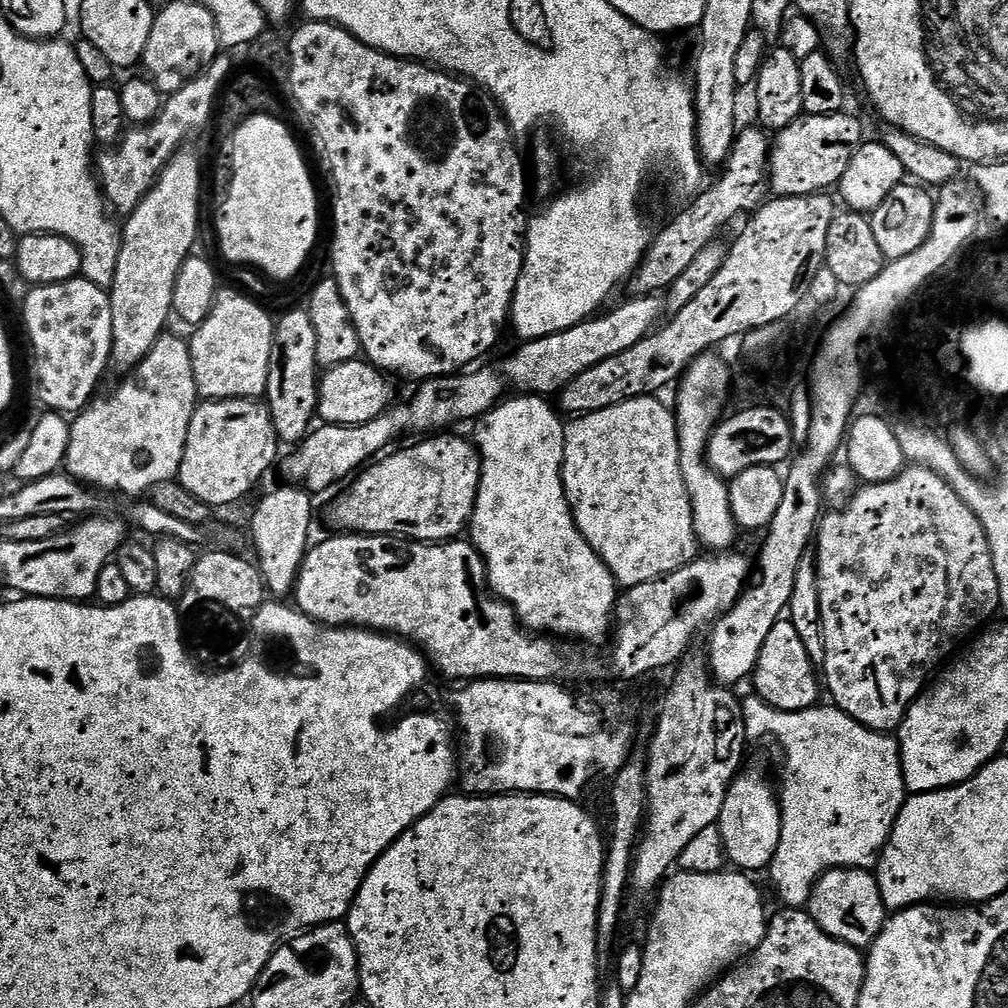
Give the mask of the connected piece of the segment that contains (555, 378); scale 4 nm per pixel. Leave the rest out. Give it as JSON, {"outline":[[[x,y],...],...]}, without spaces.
{"outline":[[[659,295],[636,296],[631,299],[618,305],[609,316],[600,314],[558,334],[523,341],[519,345],[521,348],[504,360],[505,378],[512,380],[516,387],[513,389],[521,393],[552,398],[563,392],[570,382],[574,382],[582,370],[590,370],[590,366],[598,366],[598,362],[606,362],[606,358],[614,358],[614,354],[630,350],[630,346],[645,340],[648,333],[661,323],[660,308],[662,312]]]}

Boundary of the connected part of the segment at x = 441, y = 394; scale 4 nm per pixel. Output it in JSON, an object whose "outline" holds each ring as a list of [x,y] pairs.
{"outline":[[[479,368],[463,374],[437,376],[435,380],[423,381],[417,387],[420,389],[417,390],[416,397],[409,404],[397,403],[376,420],[365,424],[324,424],[317,427],[304,437],[299,447],[289,451],[292,453],[284,460],[284,476],[288,479],[285,481],[292,486],[303,486],[312,494],[324,492],[331,484],[344,479],[347,481],[353,474],[359,473],[365,465],[375,461],[385,451],[383,448],[387,444],[394,443],[407,432],[436,434],[441,430],[451,429],[448,427],[459,420],[479,421],[481,416],[485,416],[506,396],[503,374],[496,368]]]}

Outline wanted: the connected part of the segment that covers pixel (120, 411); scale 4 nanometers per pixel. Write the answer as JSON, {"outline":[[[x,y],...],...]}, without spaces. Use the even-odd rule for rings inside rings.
{"outline":[[[165,334],[154,342],[154,350],[109,396],[93,399],[83,412],[71,421],[72,441],[68,447],[67,475],[93,489],[105,488],[108,492],[125,492],[128,498],[140,498],[151,493],[162,482],[176,480],[186,450],[186,434],[190,418],[198,403],[198,393],[192,369],[192,350],[187,339]]]}

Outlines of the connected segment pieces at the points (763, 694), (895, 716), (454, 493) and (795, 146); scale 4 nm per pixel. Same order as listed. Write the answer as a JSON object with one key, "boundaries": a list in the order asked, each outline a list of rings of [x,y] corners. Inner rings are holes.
{"boundaries":[[[[787,618],[774,622],[766,643],[762,645],[762,654],[758,654],[756,669],[750,677],[755,695],[764,699],[764,703],[783,712],[801,712],[817,707],[816,700],[822,696],[822,680],[818,675],[818,666],[806,652],[806,642],[802,642],[798,630]]],[[[908,466],[892,480],[877,484],[865,483],[852,492],[850,499],[844,505],[846,505],[844,512],[830,513],[831,511],[829,511],[821,519],[814,537],[820,605],[822,606],[824,637],[826,638],[826,658],[822,665],[822,680],[826,685],[827,695],[828,692],[832,695],[831,703],[835,707],[842,709],[847,716],[854,718],[867,728],[872,728],[876,732],[892,734],[899,729],[910,705],[920,697],[921,692],[925,691],[926,685],[929,683],[928,672],[935,673],[945,663],[943,660],[967,636],[975,637],[985,627],[983,624],[995,612],[1001,611],[998,574],[994,574],[994,558],[982,522],[976,517],[974,510],[970,510],[970,506],[966,506],[960,495],[948,485],[948,481],[932,469]]],[[[436,434],[431,438],[424,438],[421,444],[416,444],[413,448],[404,448],[401,452],[396,452],[393,456],[385,455],[383,458],[377,459],[363,471],[359,473],[351,481],[352,489],[344,492],[336,500],[336,505],[332,508],[332,524],[333,529],[343,530],[345,533],[363,534],[365,536],[396,536],[403,534],[405,537],[411,538],[417,542],[447,542],[457,539],[461,535],[460,531],[467,529],[472,523],[472,512],[476,509],[476,495],[478,494],[478,486],[480,485],[480,453],[471,439],[463,440],[460,436],[448,436],[452,434]]],[[[847,111],[835,112],[833,116],[805,114],[790,126],[783,128],[781,132],[775,133],[774,147],[770,152],[770,188],[777,197],[815,196],[827,193],[839,185],[846,168],[850,166],[851,159],[865,139],[863,126],[854,117],[848,115]]]]}

